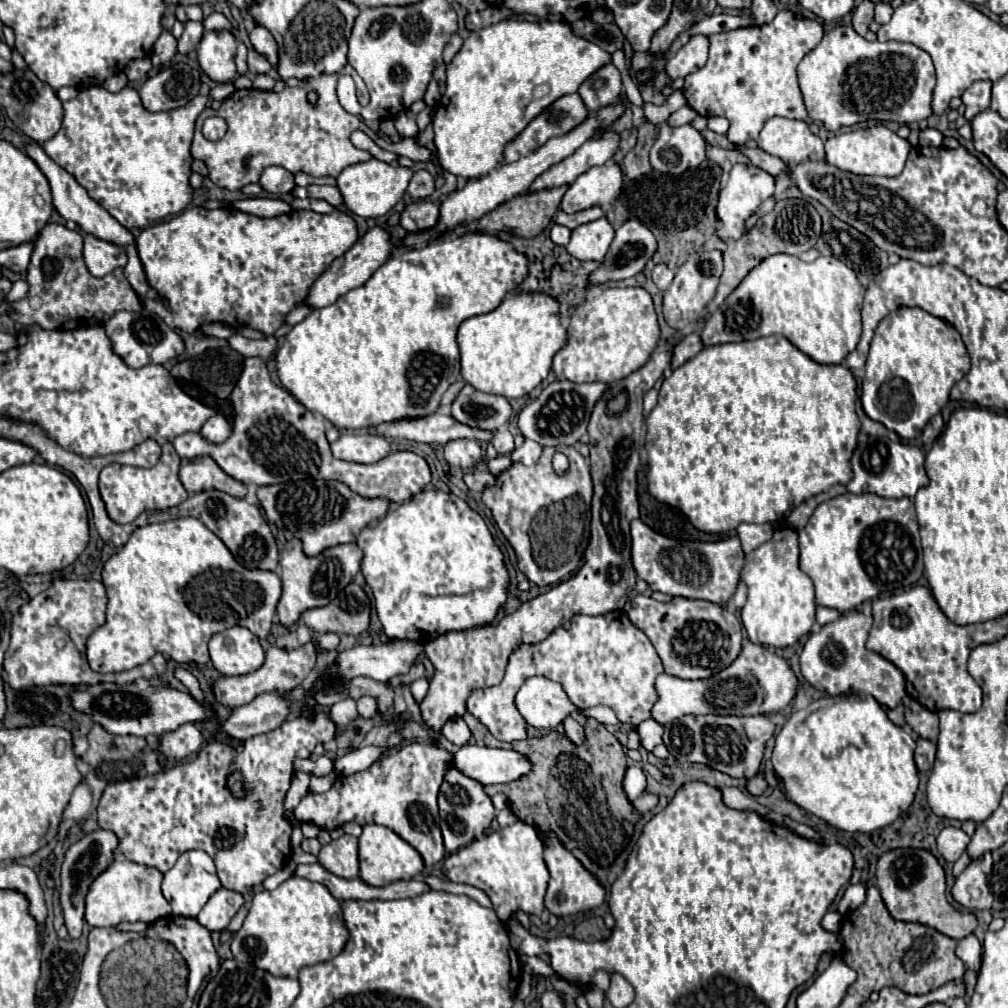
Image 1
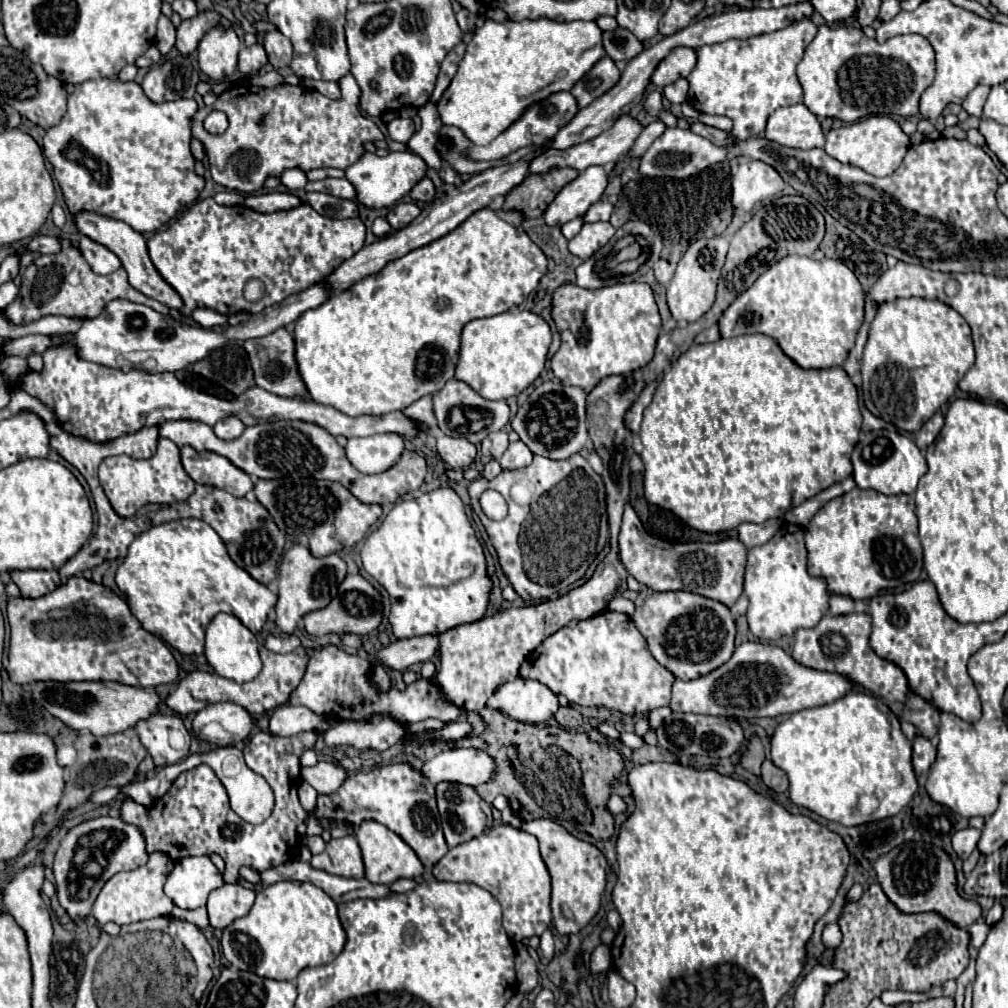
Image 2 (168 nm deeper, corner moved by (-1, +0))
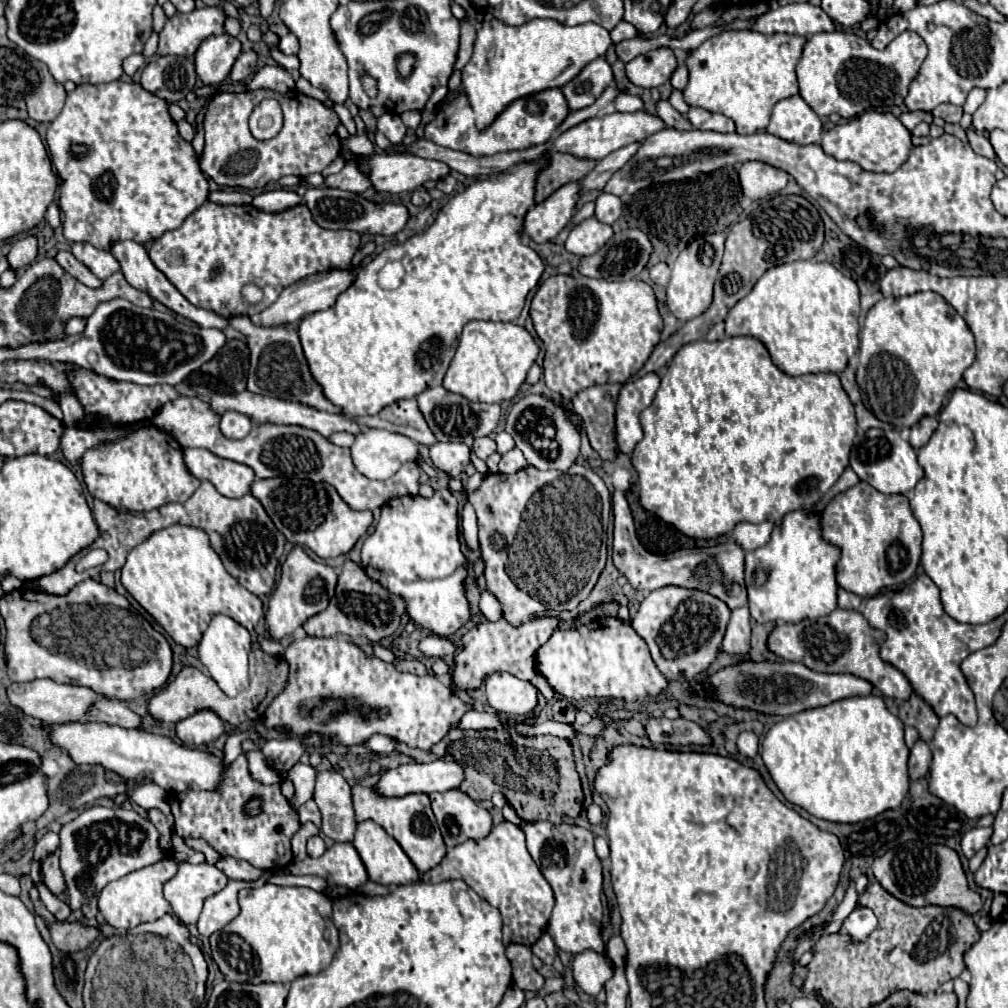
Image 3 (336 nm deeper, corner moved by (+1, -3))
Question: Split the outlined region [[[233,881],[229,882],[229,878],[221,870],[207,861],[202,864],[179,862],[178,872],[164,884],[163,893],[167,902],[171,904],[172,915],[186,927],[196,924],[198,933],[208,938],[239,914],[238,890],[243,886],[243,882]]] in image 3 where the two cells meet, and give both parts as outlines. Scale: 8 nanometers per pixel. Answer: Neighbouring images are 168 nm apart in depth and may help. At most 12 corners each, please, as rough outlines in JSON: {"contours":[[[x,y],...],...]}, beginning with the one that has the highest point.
{"contours":[[[207,861],[178,863],[164,884],[172,915],[188,927],[229,878]],[[233,881],[205,900],[198,933],[208,938],[238,916]]]}

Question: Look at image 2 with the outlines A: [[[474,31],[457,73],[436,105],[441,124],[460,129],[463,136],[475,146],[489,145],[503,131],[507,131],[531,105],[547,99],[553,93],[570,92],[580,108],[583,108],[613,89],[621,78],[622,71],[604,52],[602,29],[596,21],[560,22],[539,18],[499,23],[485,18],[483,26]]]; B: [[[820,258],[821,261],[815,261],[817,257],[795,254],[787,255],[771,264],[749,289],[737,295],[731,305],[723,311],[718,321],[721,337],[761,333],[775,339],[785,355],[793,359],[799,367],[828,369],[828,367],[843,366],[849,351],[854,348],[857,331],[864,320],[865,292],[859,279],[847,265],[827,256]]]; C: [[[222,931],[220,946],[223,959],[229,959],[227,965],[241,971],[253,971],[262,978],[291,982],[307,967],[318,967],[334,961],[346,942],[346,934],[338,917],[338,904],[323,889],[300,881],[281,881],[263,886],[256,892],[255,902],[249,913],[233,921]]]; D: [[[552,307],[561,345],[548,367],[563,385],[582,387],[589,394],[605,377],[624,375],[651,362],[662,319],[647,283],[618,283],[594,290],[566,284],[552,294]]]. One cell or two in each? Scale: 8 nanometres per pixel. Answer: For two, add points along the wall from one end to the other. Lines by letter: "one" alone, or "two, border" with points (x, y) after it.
A: two, border (606, 56), (603, 56), (570, 89), (570, 92)
B: one
C: one
D: one

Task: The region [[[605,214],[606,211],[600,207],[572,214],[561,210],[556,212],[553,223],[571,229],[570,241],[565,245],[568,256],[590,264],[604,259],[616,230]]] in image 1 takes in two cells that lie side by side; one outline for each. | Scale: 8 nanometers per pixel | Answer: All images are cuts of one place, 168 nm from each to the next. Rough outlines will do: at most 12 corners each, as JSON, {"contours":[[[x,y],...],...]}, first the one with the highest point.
{"contours":[[[600,207],[578,213],[557,211],[553,223],[574,230],[605,216]],[[605,216],[571,230],[568,256],[599,263],[615,237]]]}

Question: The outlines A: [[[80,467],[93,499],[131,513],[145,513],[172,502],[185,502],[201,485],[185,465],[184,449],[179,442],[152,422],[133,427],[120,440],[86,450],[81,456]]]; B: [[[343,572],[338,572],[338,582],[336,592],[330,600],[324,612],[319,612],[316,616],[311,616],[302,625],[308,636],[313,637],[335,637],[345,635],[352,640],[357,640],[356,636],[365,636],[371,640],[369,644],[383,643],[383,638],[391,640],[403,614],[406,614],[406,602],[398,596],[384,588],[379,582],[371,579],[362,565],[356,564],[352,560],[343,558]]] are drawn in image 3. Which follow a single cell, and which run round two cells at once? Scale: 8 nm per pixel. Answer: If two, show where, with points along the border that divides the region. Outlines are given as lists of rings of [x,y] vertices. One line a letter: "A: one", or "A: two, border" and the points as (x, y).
A: one
B: one

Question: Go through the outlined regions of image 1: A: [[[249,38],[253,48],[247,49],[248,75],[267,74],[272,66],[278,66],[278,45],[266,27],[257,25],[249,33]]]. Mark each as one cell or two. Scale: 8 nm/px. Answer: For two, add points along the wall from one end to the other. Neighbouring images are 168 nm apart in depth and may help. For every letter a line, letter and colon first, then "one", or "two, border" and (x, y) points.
A: two, border (252, 48), (263, 55), (273, 65)

